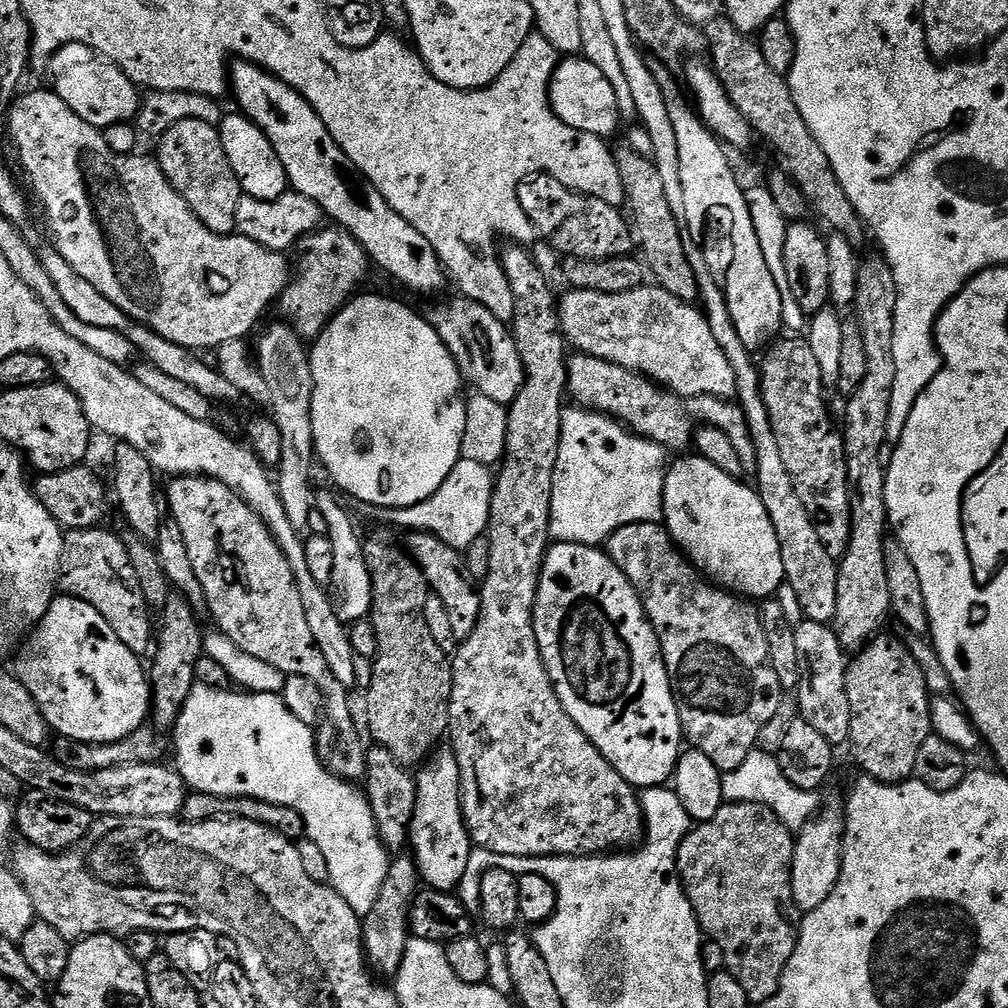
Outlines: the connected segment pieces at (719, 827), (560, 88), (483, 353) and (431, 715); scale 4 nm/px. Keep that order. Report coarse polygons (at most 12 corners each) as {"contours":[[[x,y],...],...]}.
{"contours":[[[726,802],[680,847],[700,930],[749,1001],[796,949],[794,832]],[[584,56],[548,86],[558,118],[606,140],[622,126],[614,88]],[[467,298],[428,325],[479,395],[511,406],[524,363],[509,325]],[[364,540],[378,654],[368,728],[405,766],[449,735],[452,662],[428,580]]]}

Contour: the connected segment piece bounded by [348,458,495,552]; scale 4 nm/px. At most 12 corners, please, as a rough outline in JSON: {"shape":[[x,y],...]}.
{"shape":[[461,459],[412,507],[351,499],[353,519],[434,533],[463,552],[485,535],[495,477]]}

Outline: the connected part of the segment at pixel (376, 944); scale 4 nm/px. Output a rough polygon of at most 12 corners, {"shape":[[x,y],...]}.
{"shape":[[411,855],[389,863],[362,922],[369,965],[397,975],[422,882]]}

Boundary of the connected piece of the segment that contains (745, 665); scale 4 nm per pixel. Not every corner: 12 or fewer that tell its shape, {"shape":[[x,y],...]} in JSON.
{"shape":[[663,523],[606,551],[659,630],[687,743],[721,774],[786,699],[759,607]]}

